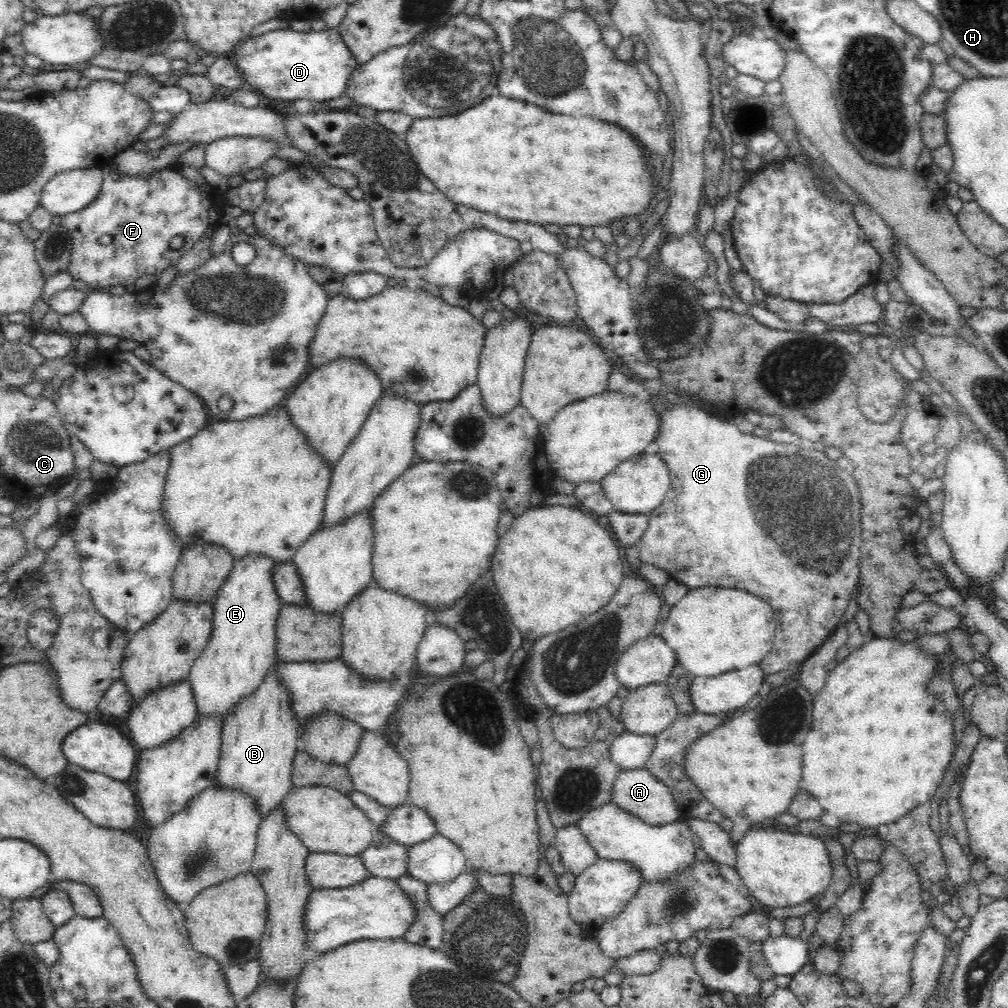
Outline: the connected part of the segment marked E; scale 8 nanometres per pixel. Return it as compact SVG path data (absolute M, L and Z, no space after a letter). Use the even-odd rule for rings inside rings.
M250 555L234 561L234 566L213 602L212 632L202 654L194 661L189 672L190 691L195 699L198 718L217 718L224 728L228 716L246 700L247 696L253 695L262 684L266 674L277 662L275 656L276 646L276 618L283 606L282 599L276 592L272 582L272 570L278 562L270 557Z

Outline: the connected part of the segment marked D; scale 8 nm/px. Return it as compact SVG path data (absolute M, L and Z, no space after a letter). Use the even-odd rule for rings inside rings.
M290 28L272 30L259 36L247 37L230 56L246 79L258 93L278 100L310 98L321 105L338 98L346 90L346 80L356 68L356 59L342 43L337 28L320 32L295 32Z

